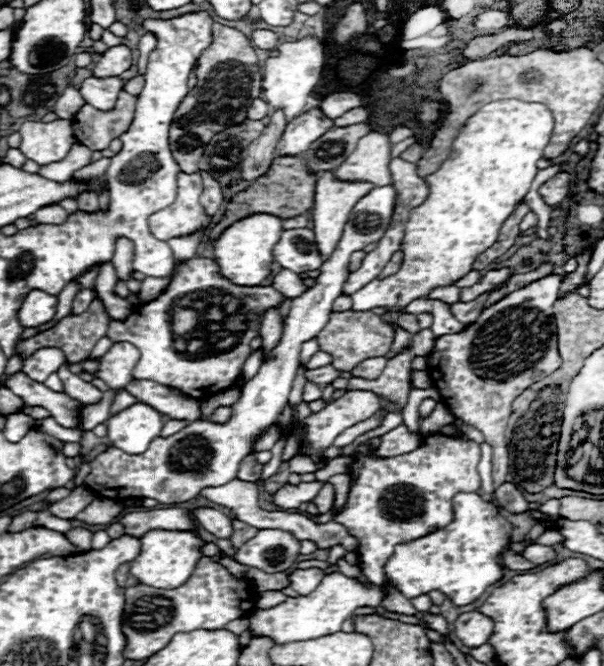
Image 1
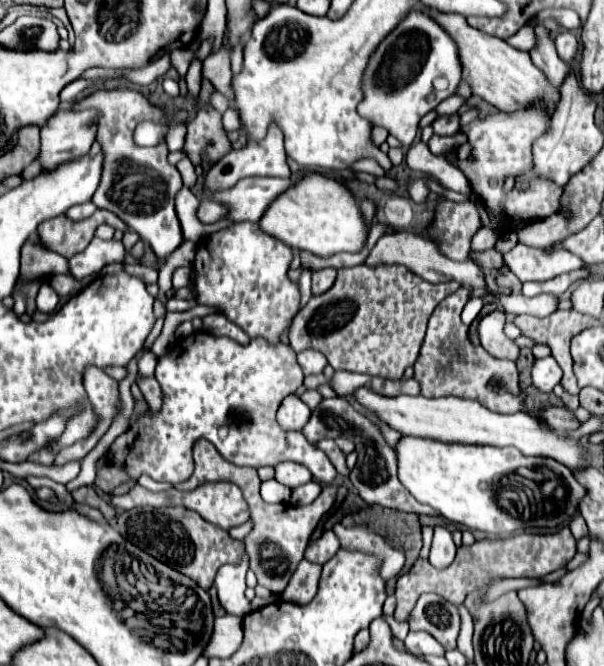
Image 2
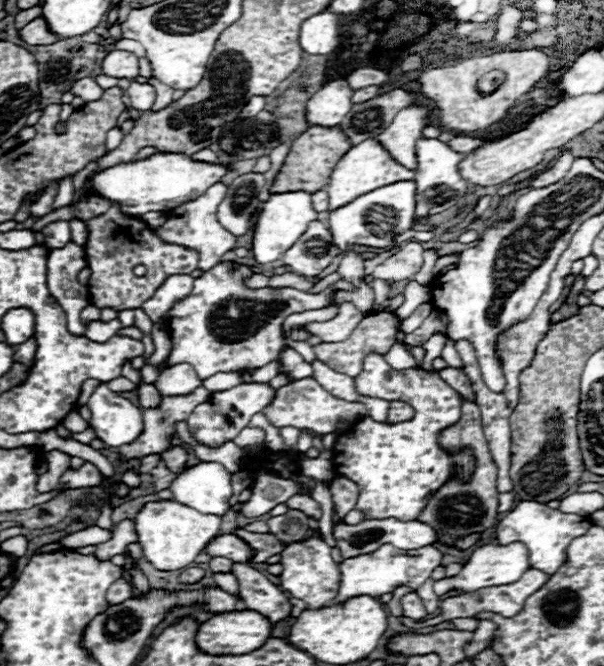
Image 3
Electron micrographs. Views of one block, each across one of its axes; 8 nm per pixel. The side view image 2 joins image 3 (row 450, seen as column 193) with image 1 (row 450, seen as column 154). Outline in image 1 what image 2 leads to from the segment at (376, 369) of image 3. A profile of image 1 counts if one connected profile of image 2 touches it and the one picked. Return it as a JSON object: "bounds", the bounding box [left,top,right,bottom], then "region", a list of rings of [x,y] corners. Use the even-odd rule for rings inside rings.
{"bounds":[334,434,480,584],"region":[[[432,434],[424,440],[422,446],[408,454],[400,454],[394,458],[378,458],[370,454],[360,468],[358,480],[350,486],[348,506],[342,514],[334,520],[344,524],[352,536],[358,538],[358,558],[360,568],[368,580],[374,584],[384,584],[384,564],[394,554],[394,548],[404,542],[412,542],[416,538],[428,536],[436,532],[440,526],[448,526],[454,518],[452,498],[458,492],[478,492],[480,476],[478,466],[480,462],[480,444],[474,440],[458,440],[446,434]]]}

